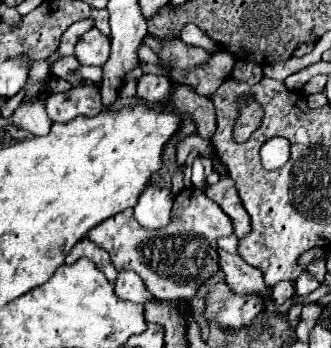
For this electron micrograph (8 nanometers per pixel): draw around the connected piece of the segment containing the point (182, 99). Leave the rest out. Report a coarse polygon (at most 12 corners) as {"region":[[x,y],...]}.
{"region":[[187,84],[165,106],[189,114],[201,138],[215,134],[215,108]]}

